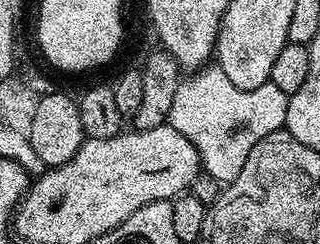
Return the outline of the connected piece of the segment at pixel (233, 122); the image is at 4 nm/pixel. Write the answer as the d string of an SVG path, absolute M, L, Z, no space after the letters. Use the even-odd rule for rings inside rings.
M208 65L203 69L189 74L178 85L178 93L174 93L174 105L170 105L167 126L178 129L182 137L186 137L200 154L200 166L203 174L209 175L221 185L233 183L242 173L242 165L246 165L246 157L250 157L250 149L262 141L262 137L270 137L270 133L281 130L286 121L288 95L282 93L272 83L258 85L258 89L238 89L232 84L230 77L222 73L218 65Z

